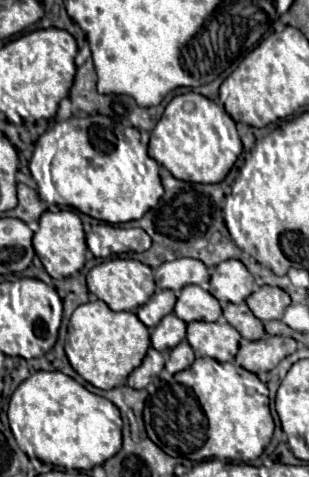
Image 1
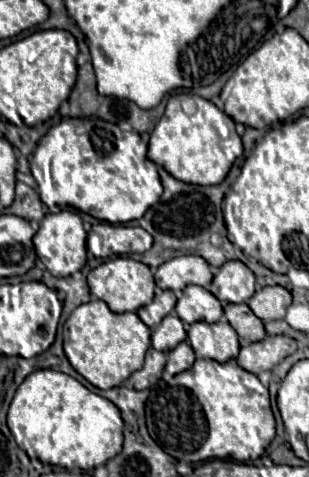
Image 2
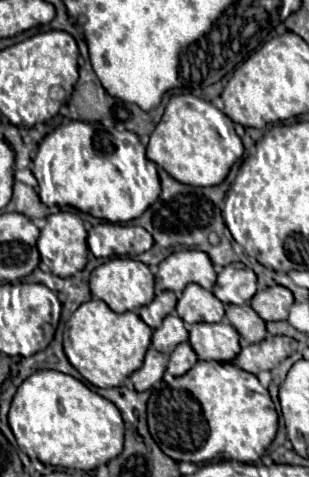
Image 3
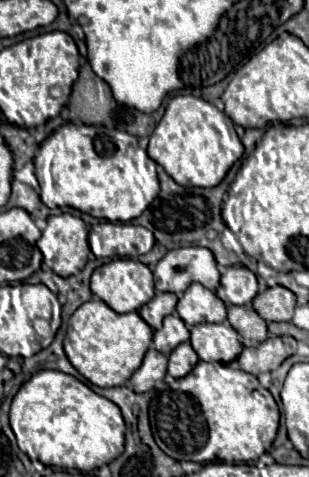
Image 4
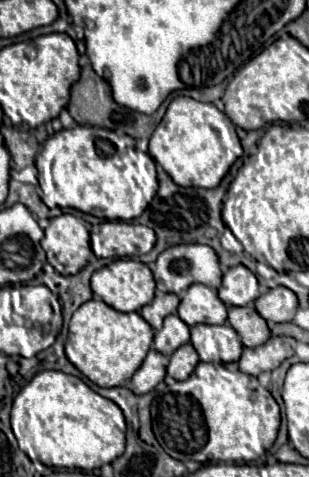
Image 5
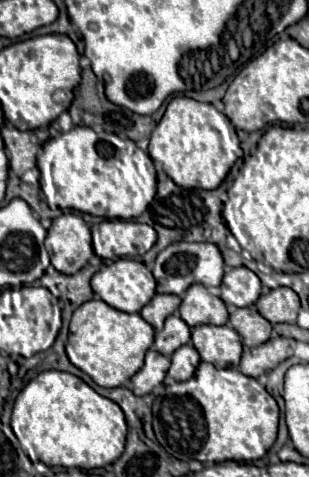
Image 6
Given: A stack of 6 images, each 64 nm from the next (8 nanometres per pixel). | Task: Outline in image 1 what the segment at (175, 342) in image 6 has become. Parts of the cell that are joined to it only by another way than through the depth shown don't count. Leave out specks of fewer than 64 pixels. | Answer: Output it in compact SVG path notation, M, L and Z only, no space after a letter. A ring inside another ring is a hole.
M176 314L164 316L164 320L152 330L152 346L158 352L172 350L184 338L186 338L186 324Z

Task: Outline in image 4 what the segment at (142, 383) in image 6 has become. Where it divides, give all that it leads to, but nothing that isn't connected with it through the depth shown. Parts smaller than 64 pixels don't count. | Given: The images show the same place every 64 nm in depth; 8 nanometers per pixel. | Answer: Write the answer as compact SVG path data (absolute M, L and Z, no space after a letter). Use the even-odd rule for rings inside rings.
M150 348L144 356L142 366L132 374L130 386L134 392L148 392L154 388L158 380L164 378L168 366L168 356L156 352L156 348Z

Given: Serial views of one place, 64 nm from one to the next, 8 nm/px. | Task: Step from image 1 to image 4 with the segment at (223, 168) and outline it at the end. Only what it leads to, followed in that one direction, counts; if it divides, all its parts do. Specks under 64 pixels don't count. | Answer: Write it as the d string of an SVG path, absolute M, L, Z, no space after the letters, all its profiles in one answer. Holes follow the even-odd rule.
M174 96L150 136L148 156L156 160L178 184L212 188L222 182L230 166L244 154L232 120L214 104L194 96Z

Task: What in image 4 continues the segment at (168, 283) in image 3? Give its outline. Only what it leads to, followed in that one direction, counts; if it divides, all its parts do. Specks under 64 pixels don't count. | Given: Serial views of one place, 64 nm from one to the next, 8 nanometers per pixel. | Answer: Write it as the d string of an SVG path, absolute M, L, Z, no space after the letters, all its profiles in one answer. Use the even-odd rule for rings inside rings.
M188 246L170 250L154 268L154 284L160 292L182 296L192 282L198 282L208 290L216 290L220 284L216 260L208 248Z

